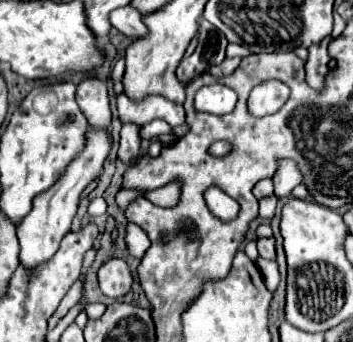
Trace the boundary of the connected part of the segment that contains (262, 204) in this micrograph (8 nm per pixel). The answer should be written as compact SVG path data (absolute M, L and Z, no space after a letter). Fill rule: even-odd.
M269 196L269 198L259 200L259 216L271 220L273 214L275 214L275 204L277 204L277 198L275 196Z

